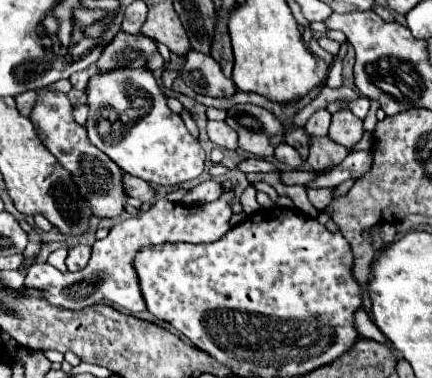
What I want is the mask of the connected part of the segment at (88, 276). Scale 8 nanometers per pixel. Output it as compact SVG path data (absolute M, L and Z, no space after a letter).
M232 189L227 190L214 202L208 204L172 204L164 198L156 200L148 212L140 216L132 216L128 220L118 222L110 234L102 240L96 240L92 246L92 258L88 266L80 272L58 272L50 264L32 264L24 288L36 288L42 292L42 298L52 306L62 306L68 310L82 310L92 304L100 304L104 300L114 302L128 312L136 314L146 310L144 296L140 292L140 284L136 280L134 270L134 256L144 246L158 246L166 242L192 242L192 244L208 244L220 240L230 230L230 216L232 208L229 201L235 196Z

